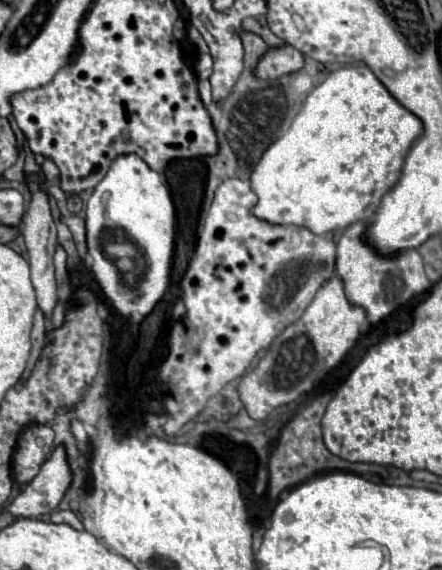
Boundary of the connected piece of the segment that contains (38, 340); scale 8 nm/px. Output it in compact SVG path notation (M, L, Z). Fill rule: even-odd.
M37 309L35 313L35 321L33 321L33 331L31 331L31 343L33 343L33 349L31 349L31 355L29 355L29 363L27 363L27 369L35 367L39 355L41 355L41 349L45 347L45 333L47 333L47 321L43 317L43 313Z

